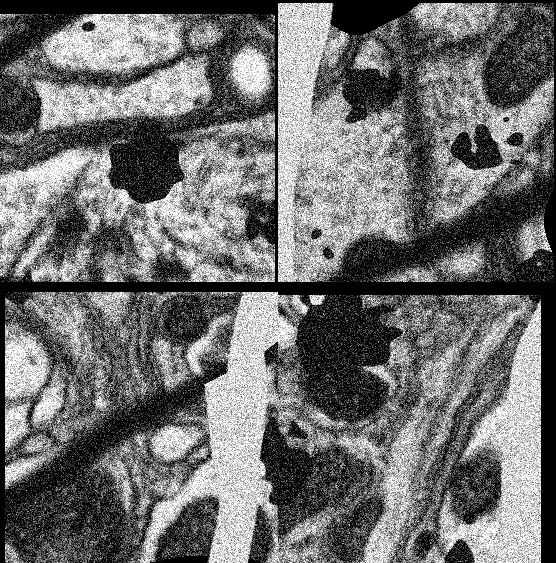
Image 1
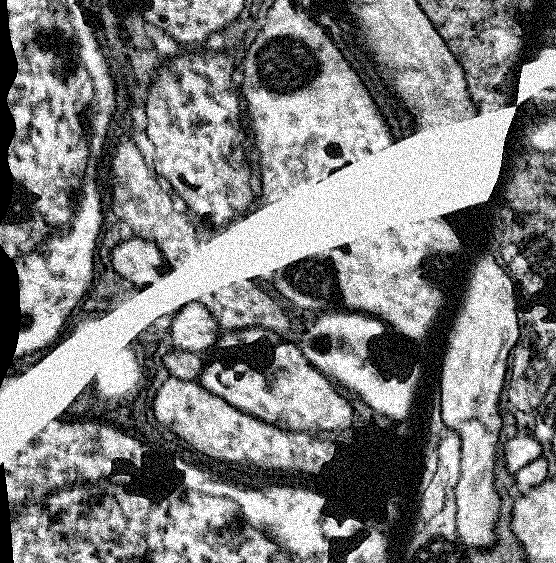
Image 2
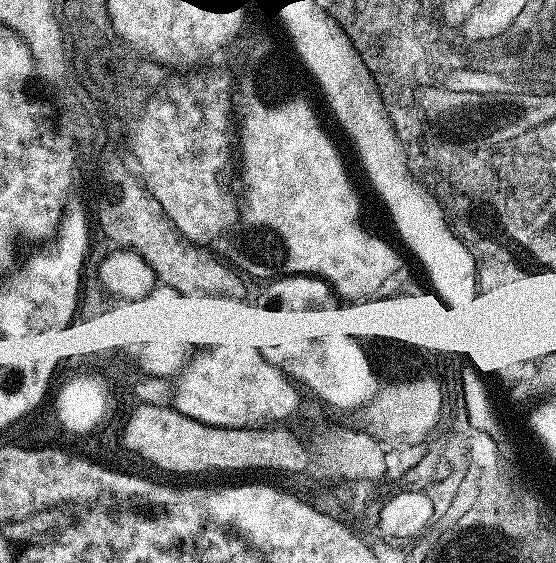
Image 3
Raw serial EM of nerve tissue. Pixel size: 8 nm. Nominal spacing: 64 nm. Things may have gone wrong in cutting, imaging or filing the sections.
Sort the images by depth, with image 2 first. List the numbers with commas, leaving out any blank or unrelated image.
2, 3, 1

